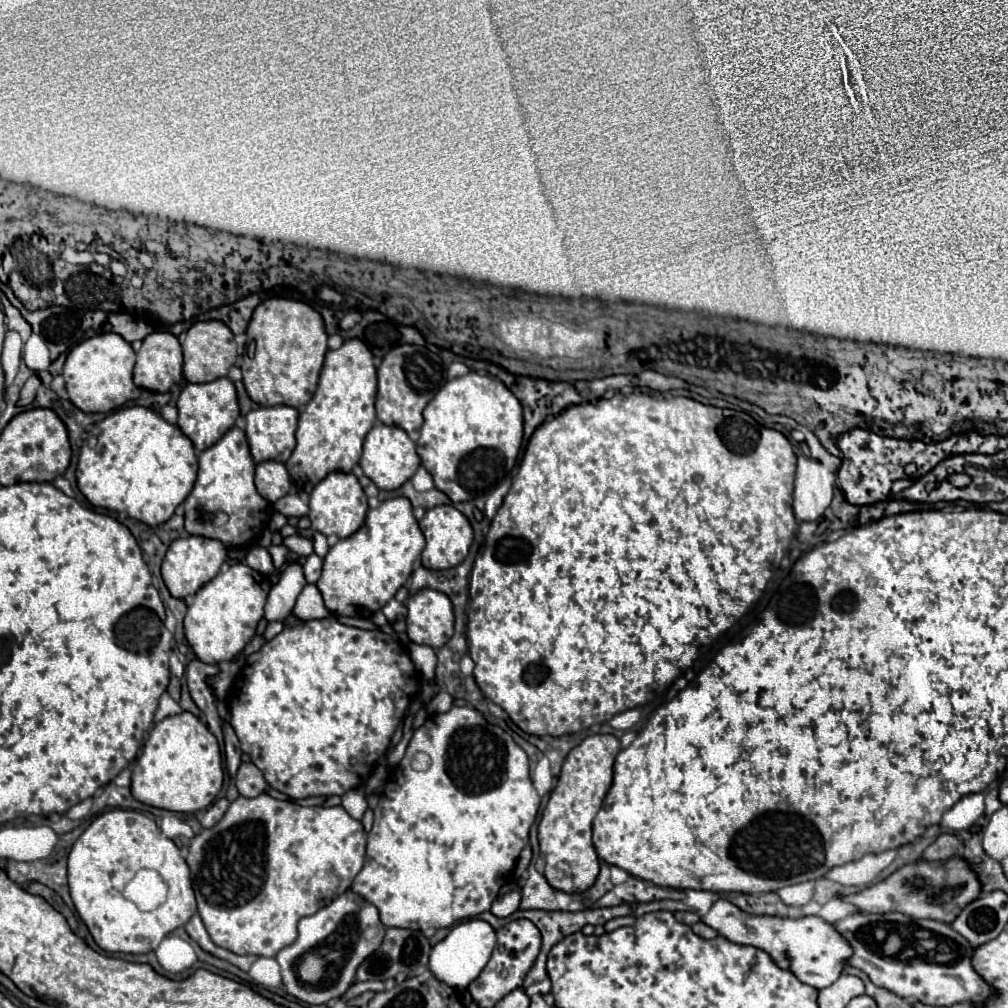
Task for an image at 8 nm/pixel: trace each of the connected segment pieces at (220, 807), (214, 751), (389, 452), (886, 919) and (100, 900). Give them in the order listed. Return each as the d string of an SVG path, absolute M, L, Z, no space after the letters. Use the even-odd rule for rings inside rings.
M219 799L219 801L215 801L215 803L203 813L203 817L201 817L201 825L203 825L205 829L209 829L211 825L217 825L217 823L221 821L221 817L225 815L227 807L229 807L229 801L227 801L227 799Z
M183 711L155 723L141 757L133 767L131 793L137 801L177 811L193 813L209 807L223 785L223 761L217 739L211 731L191 713Z
M383 423L375 425L363 443L363 457L361 457L361 469L363 473L383 491L395 491L399 489L399 485L403 485L405 481L409 481L415 471L419 469L421 461L419 455L415 451L415 443L407 437L407 433L399 427L387 427Z
M865 913L865 915L851 915L843 921L835 923L835 929L853 945L855 953L849 959L851 967L857 967L865 971L871 981L877 987L889 989L891 993L903 997L903 999L917 999L927 1005L955 1005L961 1001L967 1003L981 1003L991 995L989 985L973 971L971 967L971 955L973 945L963 939L957 931L951 929L951 925L933 921L933 919L913 919L905 913Z
M111 809L99 815L75 841L69 853L69 893L81 921L87 925L95 943L109 953L151 953L167 933L183 927L195 913L195 893L189 867L179 847L163 837L157 823L131 809Z

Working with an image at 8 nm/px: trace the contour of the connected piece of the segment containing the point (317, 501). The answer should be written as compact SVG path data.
M331 473L323 481L317 483L317 487L311 493L309 499L309 519L311 527L323 535L337 535L339 539L351 537L359 525L363 525L363 517L367 517L367 497L357 481L355 475L351 473Z

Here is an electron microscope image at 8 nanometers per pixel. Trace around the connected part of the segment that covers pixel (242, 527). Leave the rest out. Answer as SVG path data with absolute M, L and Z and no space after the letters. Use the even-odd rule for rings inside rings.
M233 427L229 429L213 447L205 449L199 455L199 473L193 491L185 499L185 531L189 535L199 535L199 537L209 537L209 539L219 539L223 541L225 547L239 547L247 549L255 539L263 535L267 521L271 517L271 503L265 501L261 495L257 495L255 483L255 463L249 453L247 437L241 429ZM259 509L259 523L253 521L253 513ZM217 511L227 513L229 523L225 527L213 525L213 517ZM247 513L247 519L241 519L241 515ZM245 533L255 533L255 535L245 535Z

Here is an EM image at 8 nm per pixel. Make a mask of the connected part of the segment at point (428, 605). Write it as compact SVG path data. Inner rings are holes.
M423 589L407 601L407 635L417 645L443 647L453 635L453 607L445 593Z

